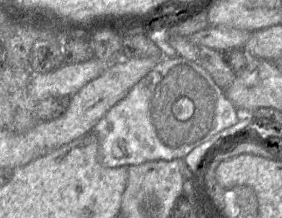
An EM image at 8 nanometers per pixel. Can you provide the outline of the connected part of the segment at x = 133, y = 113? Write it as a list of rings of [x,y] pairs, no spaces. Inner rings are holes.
[[[174,56],[162,58],[96,123],[92,131],[98,137],[99,158],[104,166],[129,167],[149,161],[182,159],[214,135],[236,125],[241,118],[242,113],[199,62]]]

